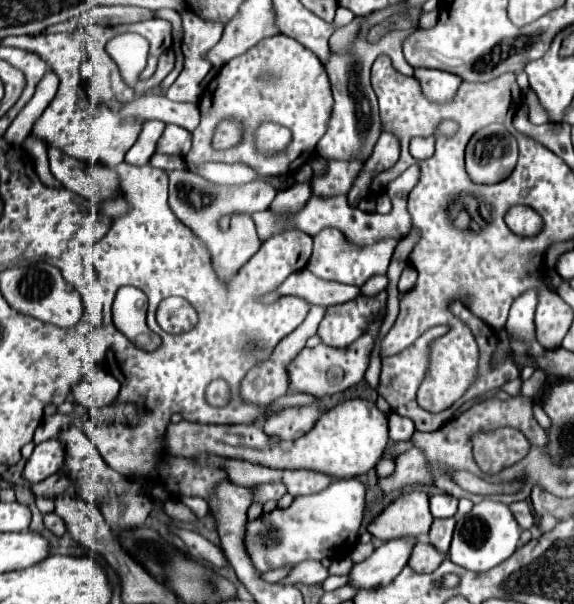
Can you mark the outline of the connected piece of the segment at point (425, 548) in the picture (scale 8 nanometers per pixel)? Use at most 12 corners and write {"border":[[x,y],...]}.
{"border":[[417,542],[409,558],[413,572],[433,572],[447,556]]}

